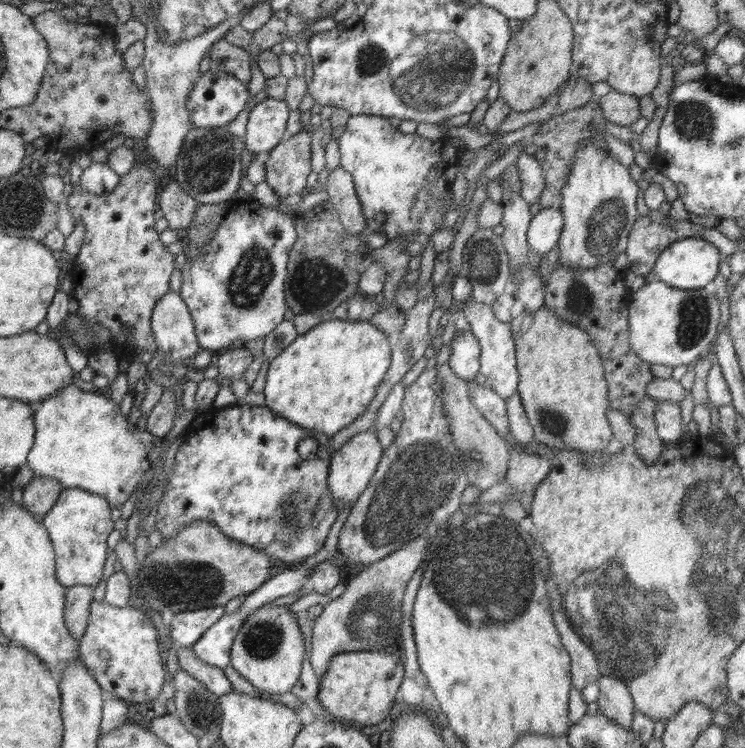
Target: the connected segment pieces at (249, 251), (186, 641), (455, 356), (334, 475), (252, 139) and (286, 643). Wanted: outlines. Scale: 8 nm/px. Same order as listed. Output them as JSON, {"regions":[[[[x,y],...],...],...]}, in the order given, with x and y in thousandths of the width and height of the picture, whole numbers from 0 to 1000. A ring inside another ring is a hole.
{"regions":[[[[328,262],[326,269],[315,270],[299,289],[291,309],[272,332],[272,338],[259,346],[255,342],[243,361],[244,381],[240,394],[250,405],[262,433],[266,460],[283,471],[306,467],[294,476],[294,507],[319,508],[328,503],[341,476],[328,463],[310,465],[314,455],[330,456],[352,452],[362,447],[373,433],[381,429],[383,374],[387,369],[385,356],[388,337],[399,320],[395,294],[389,285],[383,285],[376,275],[357,277],[337,262]]],[[[302,810],[242,818],[232,824],[230,852],[244,865],[256,865],[301,820]]],[[[620,443],[617,448],[605,455],[601,488],[617,504],[636,509],[642,500],[646,487],[646,463],[643,455],[632,443]]],[[[502,576],[475,582],[462,596],[458,596],[456,602],[447,607],[440,628],[439,651],[454,682],[463,676],[467,679],[467,674],[478,671],[483,660],[491,655],[497,640],[511,618],[511,607],[510,590],[507,590]]],[[[365,126],[340,142],[326,186],[329,198],[345,209],[358,207],[377,190],[388,150],[384,136],[368,131]]],[[[352,809],[325,833],[309,868],[310,889],[345,926],[374,929],[389,925],[404,902],[408,850],[397,822],[385,810]]]]}

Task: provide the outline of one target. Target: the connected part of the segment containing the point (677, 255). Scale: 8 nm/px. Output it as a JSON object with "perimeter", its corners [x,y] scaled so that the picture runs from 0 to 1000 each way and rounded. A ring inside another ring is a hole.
{"perimeter":[[[937,317],[907,321],[883,341],[877,361],[882,366],[883,376],[893,377],[913,388],[954,384],[965,368],[964,353],[970,346],[964,334],[953,322]]]}

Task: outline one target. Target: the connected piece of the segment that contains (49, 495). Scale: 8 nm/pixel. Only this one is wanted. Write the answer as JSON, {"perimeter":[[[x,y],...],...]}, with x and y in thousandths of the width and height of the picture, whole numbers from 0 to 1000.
{"perimeter":[[[46,636],[31,652],[30,675],[46,689],[46,695],[55,698],[83,654],[85,650],[74,639]]]}

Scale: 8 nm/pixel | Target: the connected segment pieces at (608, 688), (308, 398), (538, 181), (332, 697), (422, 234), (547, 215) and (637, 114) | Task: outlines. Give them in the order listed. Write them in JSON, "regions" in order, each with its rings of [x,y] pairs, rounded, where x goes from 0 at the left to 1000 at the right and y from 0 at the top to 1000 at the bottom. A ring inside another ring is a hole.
{"regions":[[[[807,901],[799,912],[803,913],[805,928],[800,934],[805,955],[820,960],[839,975],[848,971],[848,955],[852,941],[840,912]]],[[[446,425],[431,429],[413,444],[399,448],[392,460],[361,484],[353,524],[356,543],[401,572],[430,578],[446,586],[456,575],[467,572],[478,559],[486,559],[481,551],[491,553],[491,545],[502,535],[505,521],[522,493],[525,461],[526,451],[507,441],[495,428]]],[[[701,202],[694,214],[693,225],[698,234],[697,262],[711,275],[725,270],[725,259],[733,254],[728,223],[719,210]]],[[[481,870],[447,876],[438,904],[428,910],[427,939],[458,963],[475,963],[497,972],[518,965],[536,947],[536,917],[542,908],[540,885],[523,872]]],[[[501,152],[472,154],[464,172],[458,183],[454,183],[456,219],[464,230],[474,235],[477,257],[486,274],[486,283],[491,295],[493,311],[510,310],[523,320],[532,317],[550,317],[552,324],[546,329],[550,342],[561,342],[569,337],[577,316],[591,307],[596,297],[599,265],[604,265],[607,247],[611,235],[617,227],[619,205],[623,198],[612,197],[607,183],[596,182],[587,189],[580,189],[561,180],[560,178],[545,179],[536,175],[536,170],[529,170],[518,156],[509,156]],[[507,286],[517,286],[514,299],[505,295]]],[[[746,277],[728,278],[714,290],[707,307],[710,332],[722,338],[725,345],[750,324],[756,303],[756,286]]],[[[821,119],[813,128],[804,131],[803,139],[817,167],[846,170],[860,156],[858,131],[847,126],[835,126]]]]}

